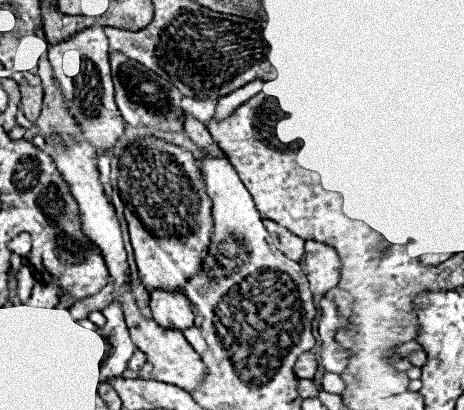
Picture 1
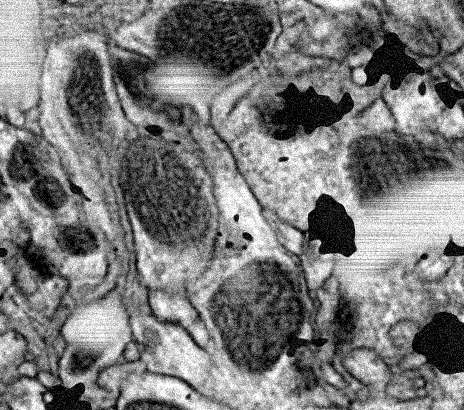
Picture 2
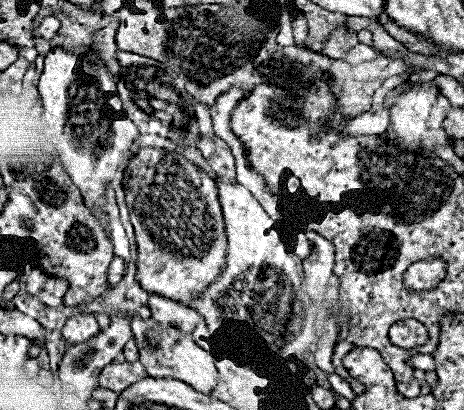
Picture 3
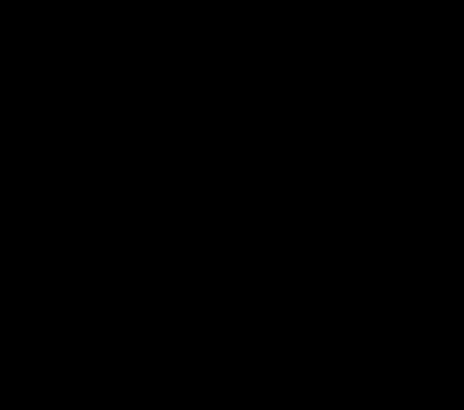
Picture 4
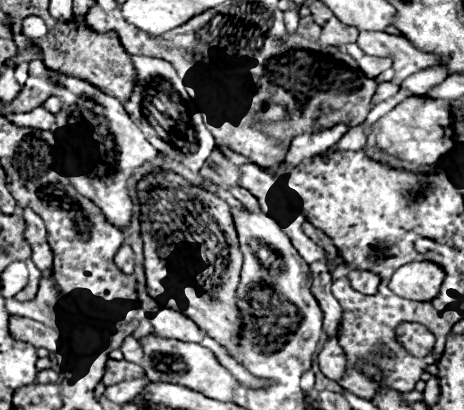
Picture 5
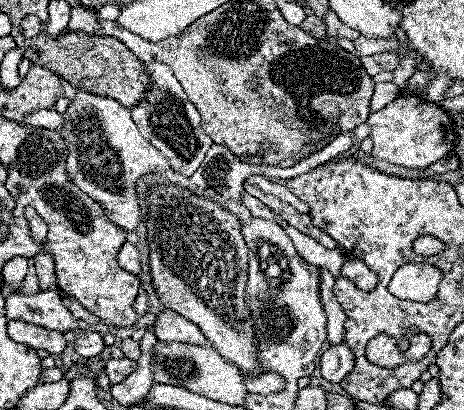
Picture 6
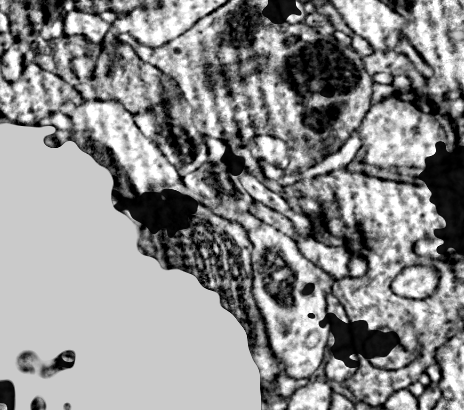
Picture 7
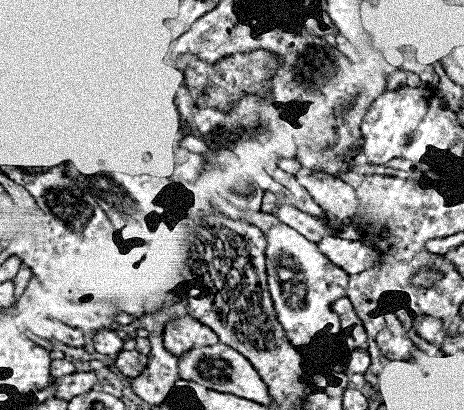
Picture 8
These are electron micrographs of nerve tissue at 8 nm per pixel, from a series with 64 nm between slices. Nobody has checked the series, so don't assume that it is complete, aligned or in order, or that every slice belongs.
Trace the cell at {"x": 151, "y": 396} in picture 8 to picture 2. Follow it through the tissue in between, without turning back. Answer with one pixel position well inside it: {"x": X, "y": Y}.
{"x": 104, "y": 400}

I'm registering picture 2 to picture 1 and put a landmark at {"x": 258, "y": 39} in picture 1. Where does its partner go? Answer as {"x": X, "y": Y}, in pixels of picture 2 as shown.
{"x": 256, "y": 30}

